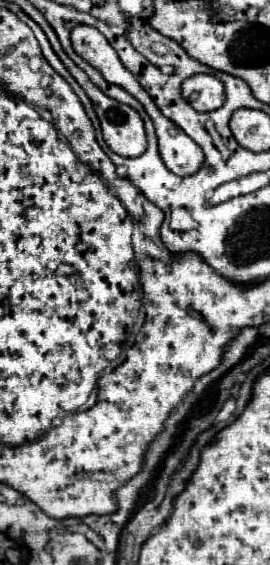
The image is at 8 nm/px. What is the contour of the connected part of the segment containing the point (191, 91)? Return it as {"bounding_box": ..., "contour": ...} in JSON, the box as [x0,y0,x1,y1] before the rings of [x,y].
{"bounding_box":[182,75,224,111],"contour":[[[192,75],[182,83],[184,99],[196,111],[214,111],[224,105],[224,83],[214,75]]]}

